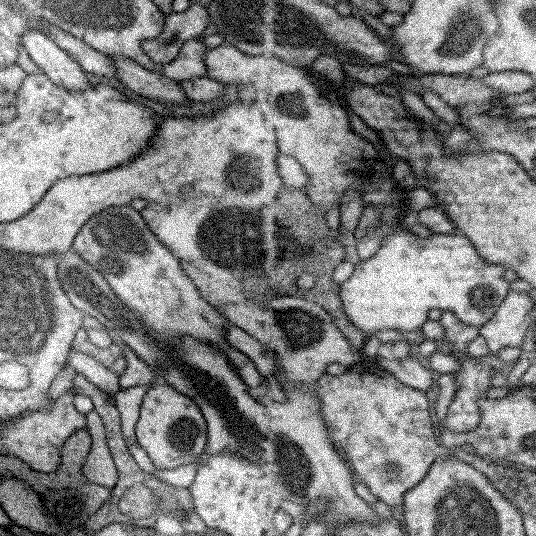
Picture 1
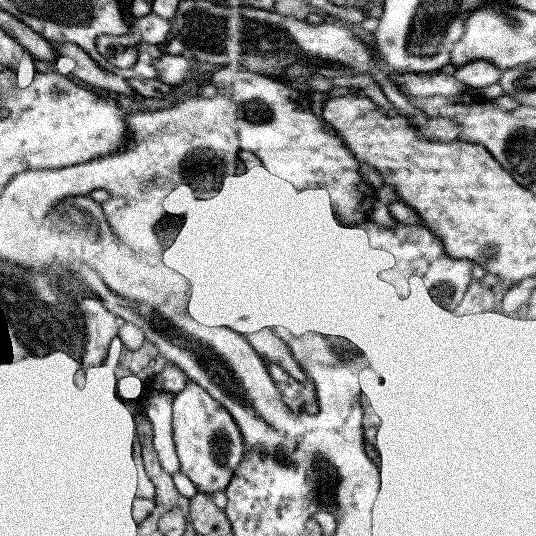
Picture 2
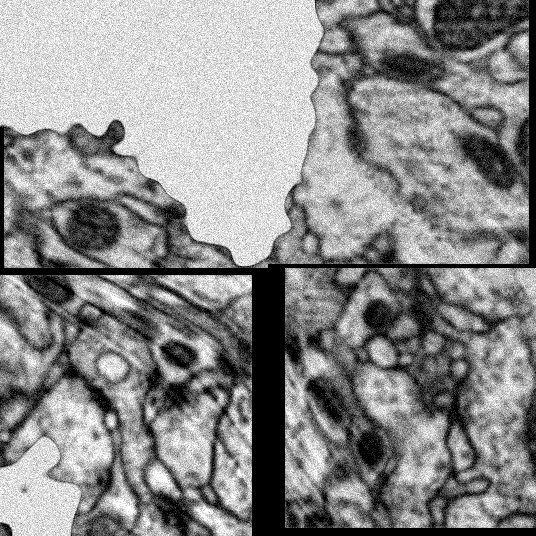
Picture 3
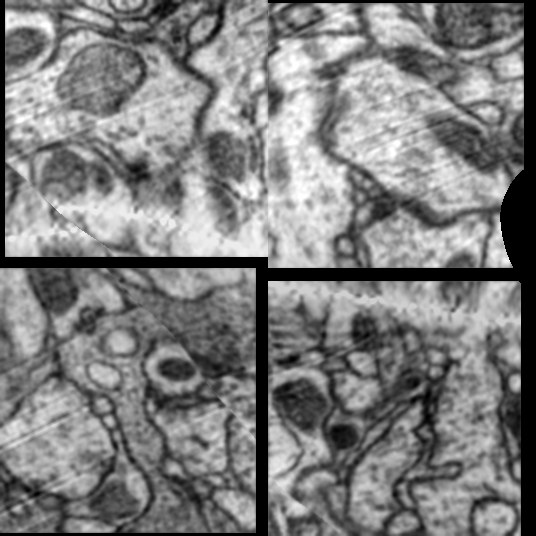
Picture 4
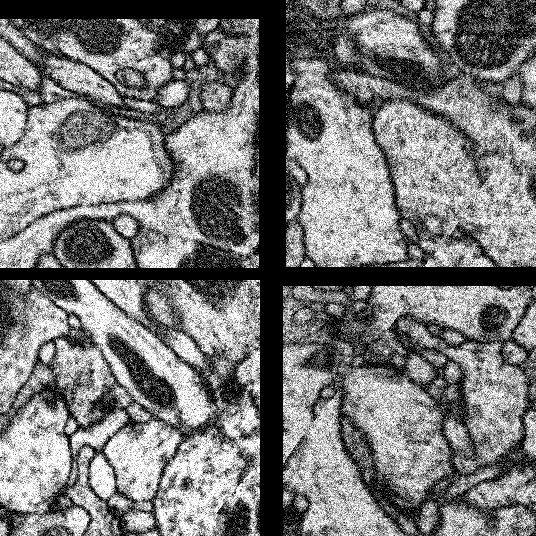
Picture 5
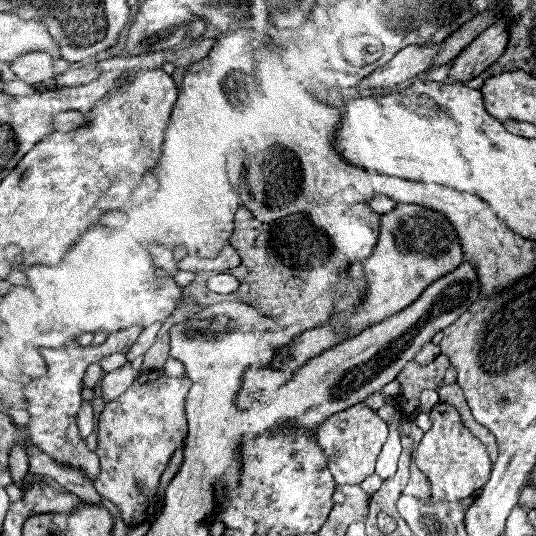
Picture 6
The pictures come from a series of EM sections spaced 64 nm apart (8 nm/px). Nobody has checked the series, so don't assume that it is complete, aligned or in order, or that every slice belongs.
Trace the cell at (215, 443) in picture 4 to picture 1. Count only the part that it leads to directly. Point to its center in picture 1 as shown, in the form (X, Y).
(171, 429)

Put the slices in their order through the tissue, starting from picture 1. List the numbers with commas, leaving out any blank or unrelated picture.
1, 2, 6, 5, 3, 4

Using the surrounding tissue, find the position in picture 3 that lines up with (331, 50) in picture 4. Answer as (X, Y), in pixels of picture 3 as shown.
(337, 68)

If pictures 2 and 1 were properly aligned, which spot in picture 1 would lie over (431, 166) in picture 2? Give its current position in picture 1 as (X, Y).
(459, 172)

